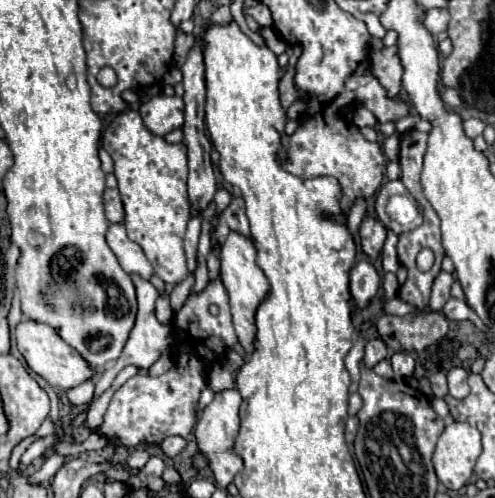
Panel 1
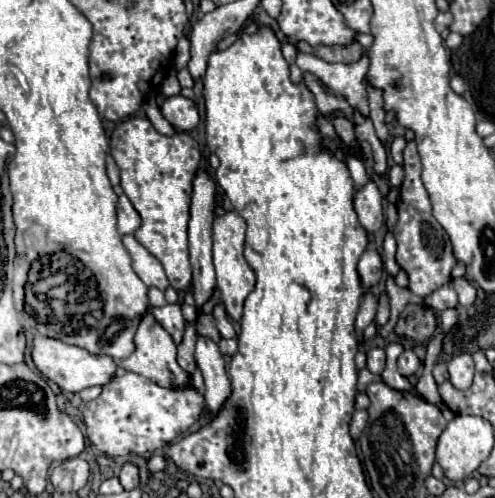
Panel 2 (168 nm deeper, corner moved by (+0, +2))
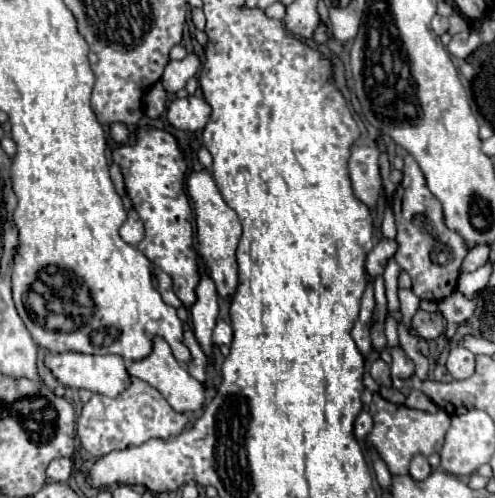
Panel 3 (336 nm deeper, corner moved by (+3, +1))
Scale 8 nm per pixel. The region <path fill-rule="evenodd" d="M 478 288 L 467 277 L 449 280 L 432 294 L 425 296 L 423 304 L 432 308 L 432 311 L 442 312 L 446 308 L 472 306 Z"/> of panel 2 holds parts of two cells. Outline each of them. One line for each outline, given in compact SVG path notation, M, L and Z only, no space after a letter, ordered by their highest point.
M459 277L453 279L453 287L458 296L459 307L472 306L478 291L474 283L468 280L467 277Z
M453 279L449 280L447 284L443 284L441 288L438 288L432 294L425 296L423 304L432 308L432 311L442 312L446 308L459 307L458 296L453 287Z

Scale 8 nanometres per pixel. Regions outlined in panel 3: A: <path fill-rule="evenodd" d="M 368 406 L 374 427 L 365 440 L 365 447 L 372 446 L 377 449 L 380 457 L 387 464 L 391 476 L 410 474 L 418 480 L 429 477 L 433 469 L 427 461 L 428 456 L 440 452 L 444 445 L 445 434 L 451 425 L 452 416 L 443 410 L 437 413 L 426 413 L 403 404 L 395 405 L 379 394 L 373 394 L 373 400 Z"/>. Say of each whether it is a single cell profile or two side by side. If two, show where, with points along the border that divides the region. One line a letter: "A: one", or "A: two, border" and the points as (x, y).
A: two, border (427, 457), (424, 454), (417, 453), (409, 462), (408, 473)

